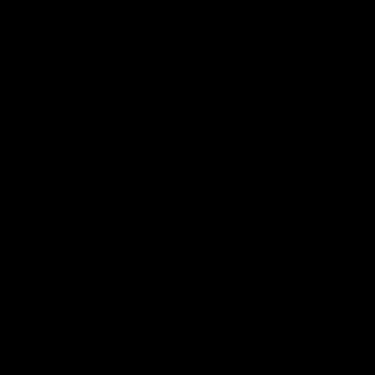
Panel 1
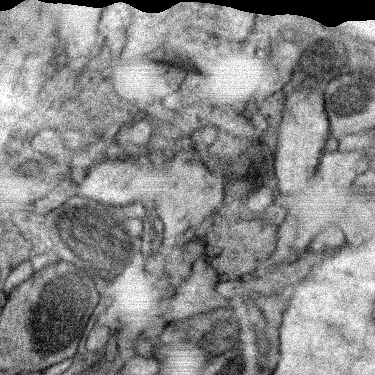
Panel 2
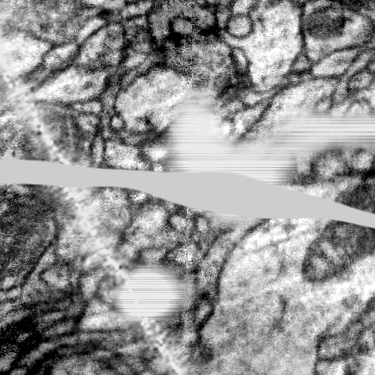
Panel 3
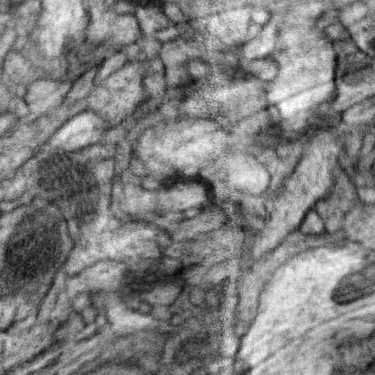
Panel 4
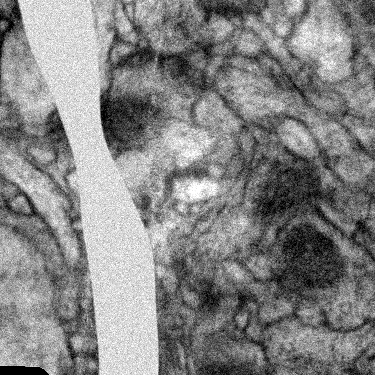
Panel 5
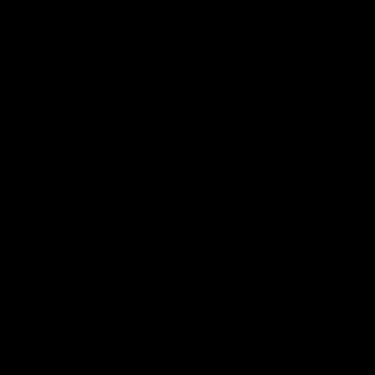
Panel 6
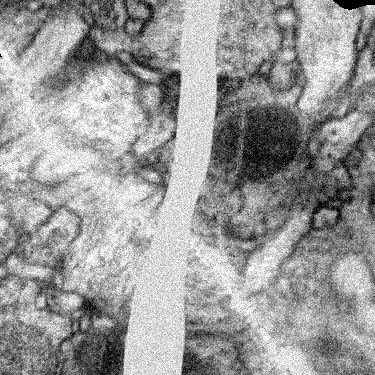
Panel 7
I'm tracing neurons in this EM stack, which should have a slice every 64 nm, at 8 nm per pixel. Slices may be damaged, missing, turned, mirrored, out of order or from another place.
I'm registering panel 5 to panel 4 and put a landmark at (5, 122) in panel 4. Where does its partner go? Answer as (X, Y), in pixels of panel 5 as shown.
(361, 133)

